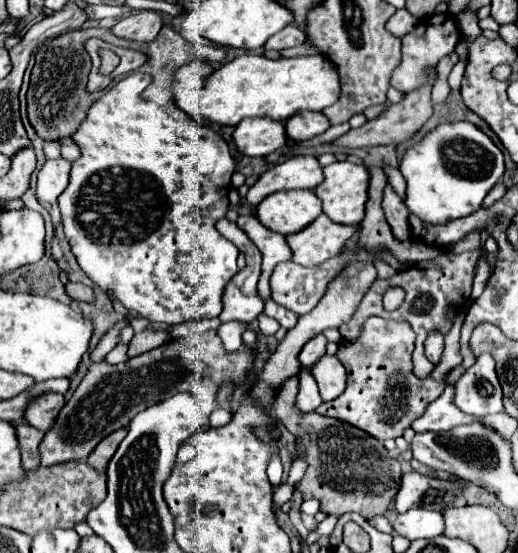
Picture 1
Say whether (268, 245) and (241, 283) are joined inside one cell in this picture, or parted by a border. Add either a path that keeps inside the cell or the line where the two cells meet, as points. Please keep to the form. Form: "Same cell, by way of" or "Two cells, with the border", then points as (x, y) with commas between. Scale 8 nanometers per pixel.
Two cells, with the border (236, 223), (253, 240), (253, 243), (257, 245), (262, 253), (262, 271), (258, 282), (258, 292), (266, 300)

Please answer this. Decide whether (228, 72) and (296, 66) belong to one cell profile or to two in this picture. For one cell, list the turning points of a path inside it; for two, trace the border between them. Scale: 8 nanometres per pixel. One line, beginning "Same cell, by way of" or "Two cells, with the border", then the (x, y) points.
Same cell, by way of (279, 90), (296, 86)

